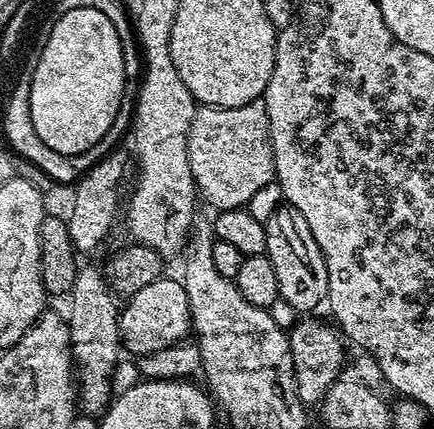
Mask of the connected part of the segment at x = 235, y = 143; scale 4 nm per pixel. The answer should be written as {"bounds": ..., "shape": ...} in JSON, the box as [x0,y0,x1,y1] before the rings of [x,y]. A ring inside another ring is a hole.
{"bounds":[187,99,274,210],"shape":[[[258,99],[243,107],[216,109],[214,105],[198,107],[191,119],[191,131],[187,135],[187,151],[191,163],[191,175],[197,184],[198,194],[214,205],[214,210],[240,209],[248,206],[249,200],[269,181],[274,180],[273,148],[269,138],[269,120],[264,100]]]}

